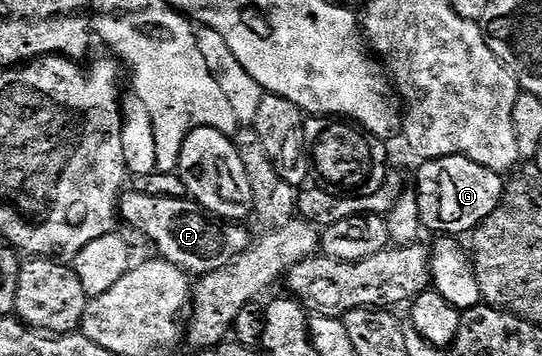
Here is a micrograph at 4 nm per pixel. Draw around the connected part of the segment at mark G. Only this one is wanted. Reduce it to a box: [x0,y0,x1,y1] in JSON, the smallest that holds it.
[414,154,505,236]

